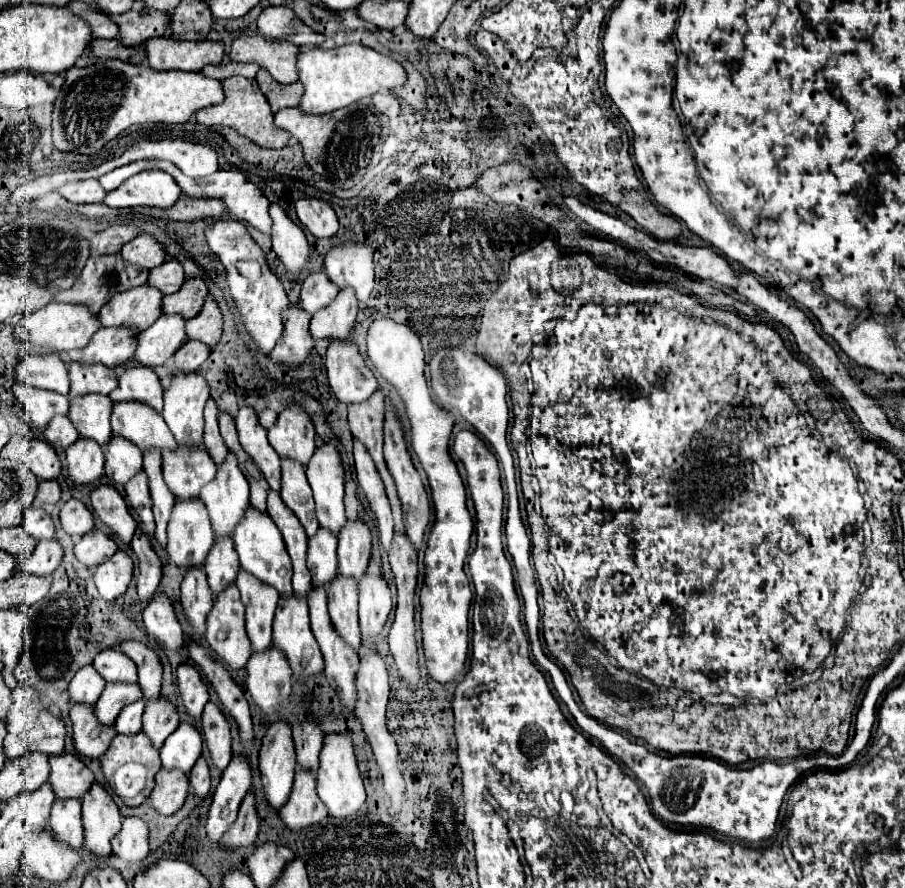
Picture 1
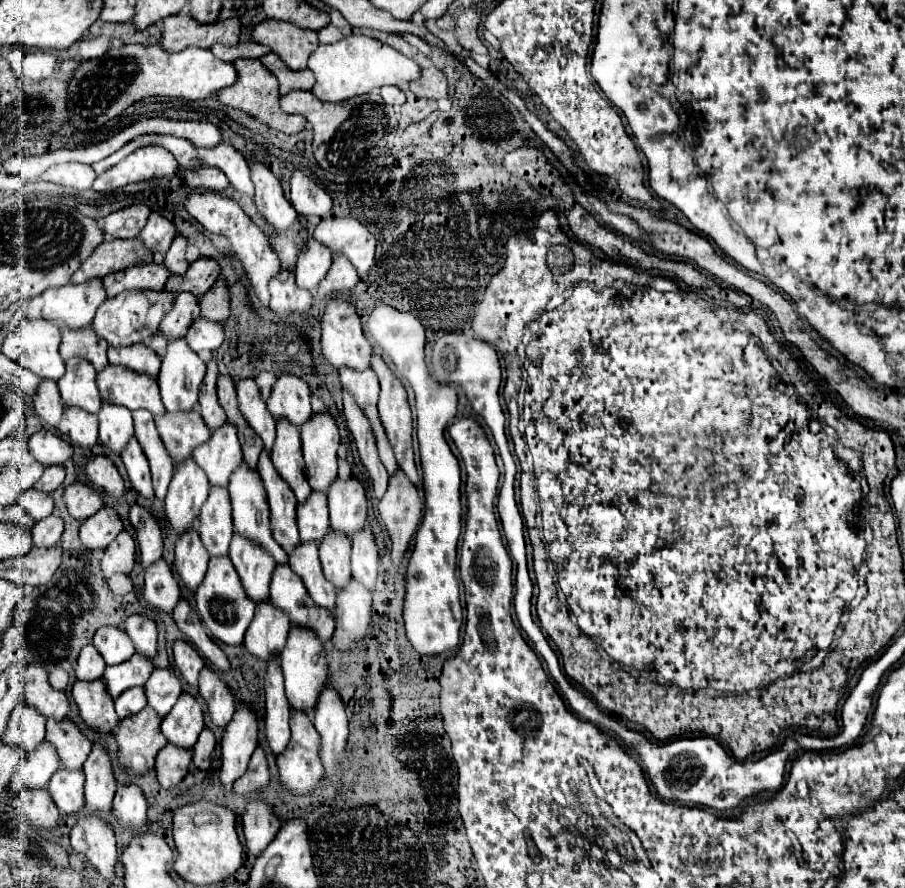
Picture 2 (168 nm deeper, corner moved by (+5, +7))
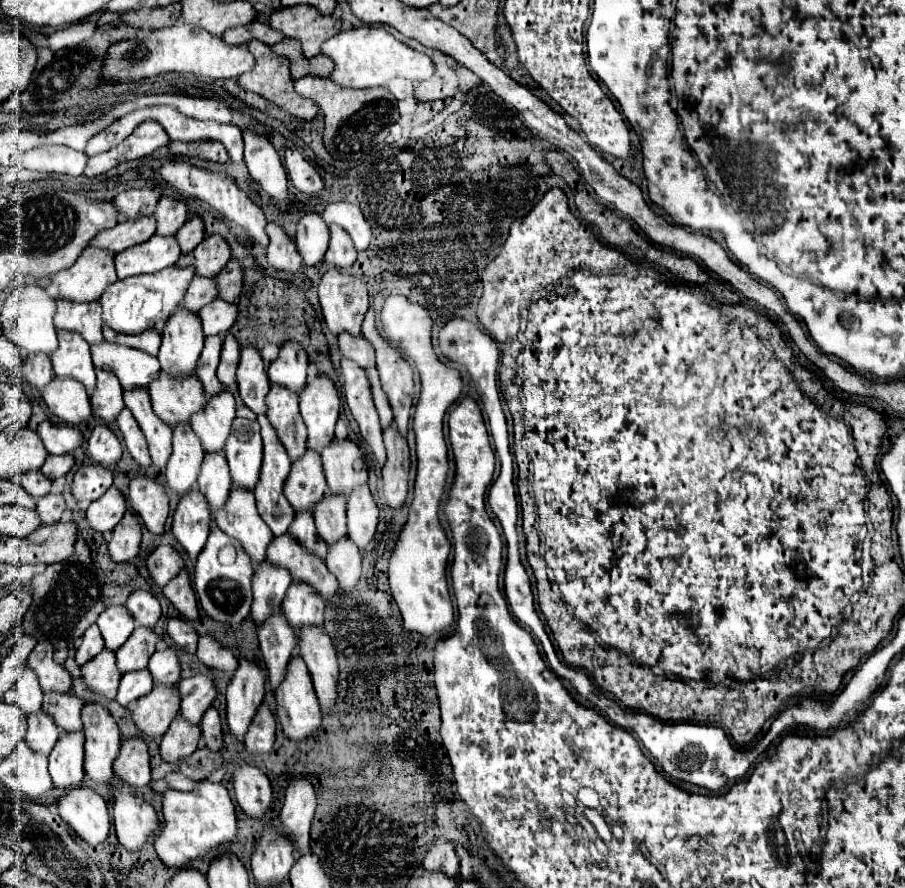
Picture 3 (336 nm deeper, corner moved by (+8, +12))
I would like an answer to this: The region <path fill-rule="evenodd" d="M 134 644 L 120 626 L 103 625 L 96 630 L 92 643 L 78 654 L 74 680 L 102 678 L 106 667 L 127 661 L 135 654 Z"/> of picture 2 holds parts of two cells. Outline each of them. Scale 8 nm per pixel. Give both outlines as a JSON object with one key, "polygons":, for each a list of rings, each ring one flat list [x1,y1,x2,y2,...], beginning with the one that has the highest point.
{"polygons":[[[103,625,96,630,92,644,109,666,121,664,135,654,134,644,120,626]],[[87,644,78,654,74,667,74,680,91,681,102,678,107,666,94,644]]]}

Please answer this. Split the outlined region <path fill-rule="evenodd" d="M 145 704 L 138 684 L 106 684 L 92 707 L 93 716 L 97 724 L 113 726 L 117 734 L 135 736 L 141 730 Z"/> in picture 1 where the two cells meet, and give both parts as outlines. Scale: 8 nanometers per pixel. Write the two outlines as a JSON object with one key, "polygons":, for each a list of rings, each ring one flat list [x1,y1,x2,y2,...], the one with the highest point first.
{"polygons":[[[106,684,98,701,92,707,93,716,96,716,97,724,111,727,115,725,116,718,126,705,141,699,138,684]],[[138,700,126,705,120,715,116,718,113,727,117,734,135,736,141,730,142,716,145,709,145,701]]]}

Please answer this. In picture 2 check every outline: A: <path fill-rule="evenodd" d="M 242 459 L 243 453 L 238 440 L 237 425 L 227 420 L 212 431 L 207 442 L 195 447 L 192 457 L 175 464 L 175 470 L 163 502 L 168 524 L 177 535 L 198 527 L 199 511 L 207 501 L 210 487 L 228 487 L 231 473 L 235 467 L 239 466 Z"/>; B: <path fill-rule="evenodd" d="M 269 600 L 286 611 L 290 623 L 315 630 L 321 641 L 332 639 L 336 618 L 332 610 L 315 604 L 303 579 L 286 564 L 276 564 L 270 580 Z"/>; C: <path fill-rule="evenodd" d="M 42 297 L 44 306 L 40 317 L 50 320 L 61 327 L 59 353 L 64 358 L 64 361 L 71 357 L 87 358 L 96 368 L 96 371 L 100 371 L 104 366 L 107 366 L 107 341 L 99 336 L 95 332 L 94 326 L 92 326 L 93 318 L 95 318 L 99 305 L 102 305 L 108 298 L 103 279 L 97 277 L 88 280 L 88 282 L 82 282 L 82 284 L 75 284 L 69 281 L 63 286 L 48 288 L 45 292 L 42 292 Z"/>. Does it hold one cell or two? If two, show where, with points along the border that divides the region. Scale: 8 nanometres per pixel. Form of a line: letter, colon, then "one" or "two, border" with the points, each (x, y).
A: two, border (192, 456), (193, 460), (206, 474), (210, 486)
B: one
C: two, border (91, 324), (88, 323), (77, 328), (70, 326), (63, 326), (61, 328)

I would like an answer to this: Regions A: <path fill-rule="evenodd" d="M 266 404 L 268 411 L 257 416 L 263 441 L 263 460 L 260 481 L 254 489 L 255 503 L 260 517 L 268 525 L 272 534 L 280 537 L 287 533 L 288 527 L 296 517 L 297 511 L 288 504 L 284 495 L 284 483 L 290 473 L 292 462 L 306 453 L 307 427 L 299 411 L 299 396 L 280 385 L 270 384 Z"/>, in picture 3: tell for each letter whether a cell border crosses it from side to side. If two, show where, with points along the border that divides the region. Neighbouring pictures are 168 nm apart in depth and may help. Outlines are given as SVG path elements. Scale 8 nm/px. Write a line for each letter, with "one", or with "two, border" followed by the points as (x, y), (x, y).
A: two, border (265, 413), (269, 424), (291, 462)

